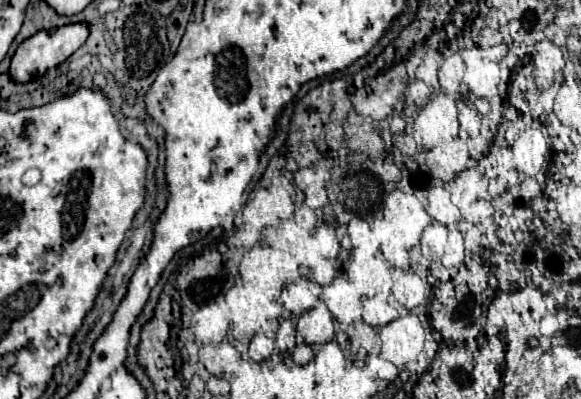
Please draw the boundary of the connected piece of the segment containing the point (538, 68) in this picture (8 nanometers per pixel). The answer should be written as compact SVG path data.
M550 41L538 42L535 46L535 67L532 76L536 87L546 89L549 84L560 84L563 80L565 59L562 48Z

